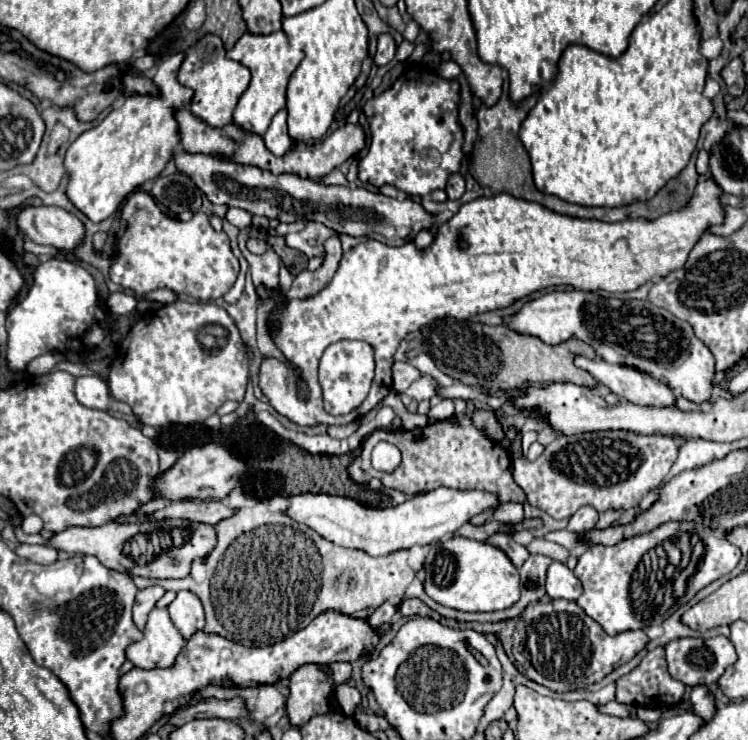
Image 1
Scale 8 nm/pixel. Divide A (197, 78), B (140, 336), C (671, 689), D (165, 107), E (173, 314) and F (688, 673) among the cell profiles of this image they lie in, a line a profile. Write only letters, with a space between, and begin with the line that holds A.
A
B E
C
D
F

